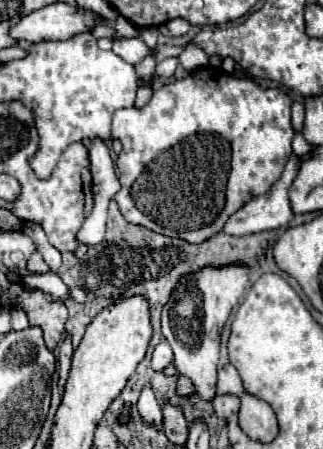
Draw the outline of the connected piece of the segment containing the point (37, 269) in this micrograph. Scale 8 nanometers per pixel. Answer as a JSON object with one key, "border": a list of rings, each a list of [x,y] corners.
{"border":[[[34,253],[32,259],[28,261],[28,271],[30,271],[30,273],[48,273],[50,267],[46,265],[46,261],[42,259],[40,253]]]}

